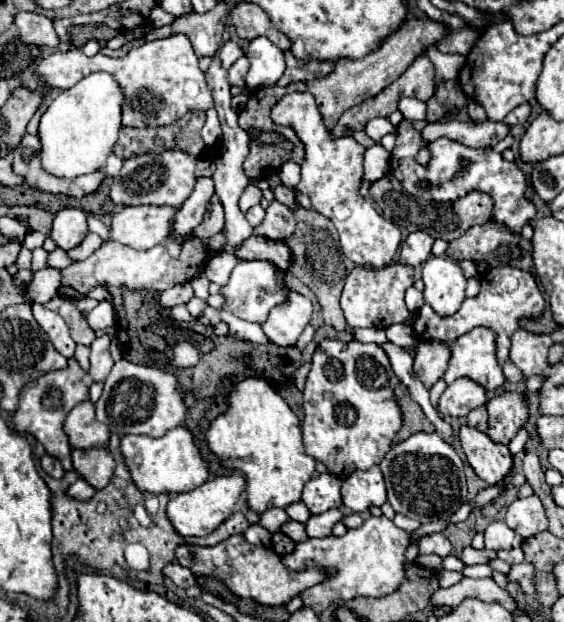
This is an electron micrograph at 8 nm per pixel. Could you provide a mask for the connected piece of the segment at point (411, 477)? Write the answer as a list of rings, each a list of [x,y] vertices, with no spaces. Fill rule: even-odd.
[[[414,433],[406,441],[394,445],[382,459],[380,469],[386,479],[388,503],[396,513],[404,513],[422,525],[436,519],[448,519],[466,503],[468,489],[462,459],[438,433]]]

